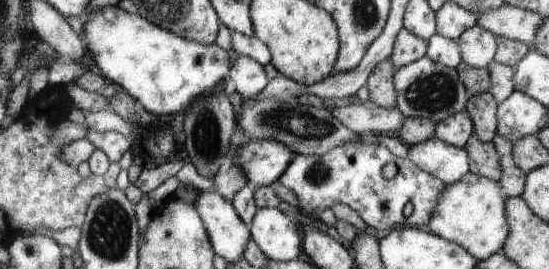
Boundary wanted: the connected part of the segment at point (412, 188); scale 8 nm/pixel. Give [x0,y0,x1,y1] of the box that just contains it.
[277,142,447,235]

